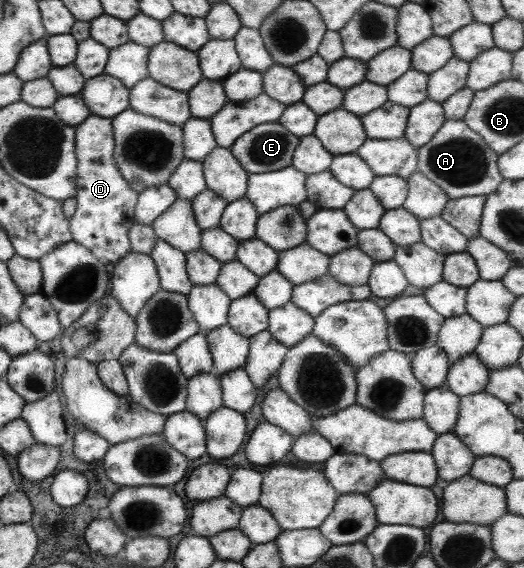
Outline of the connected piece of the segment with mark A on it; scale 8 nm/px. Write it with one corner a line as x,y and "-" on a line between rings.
445,119
431,140
417,149
418,171
435,183
449,199
491,194
503,179
497,168
498,154
462,120

